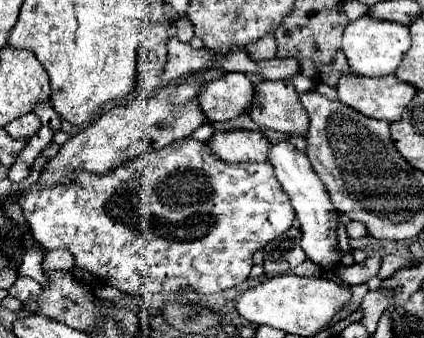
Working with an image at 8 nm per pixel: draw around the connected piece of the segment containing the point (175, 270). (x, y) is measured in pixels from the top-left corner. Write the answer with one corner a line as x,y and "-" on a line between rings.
184,137
178,139
174,143
170,143
164,149
152,151
144,157
136,157
136,159
126,159
122,165
118,165
116,169
110,169
102,175
94,175
90,171
74,171
70,175
70,181
66,183
58,183
52,187
44,187
40,185
40,181
20,189
18,195
18,205
24,213
26,225
32,231
32,237
46,249
66,249
72,253
74,257
74,265
90,271
92,275
96,275
98,279
102,279
106,285
116,287
120,291
126,291
130,295
146,295
146,293
160,293
160,291
176,291
182,287
192,287
198,293
218,293
222,289
230,289
240,285
242,281
246,281
246,277
250,275
252,269
252,255
262,249
268,241
272,241
274,237
286,233
292,223
294,223
294,209
290,205
288,195
284,193
284,189
280,187
274,169
270,163
224,163
222,159
218,159
216,155
212,155
208,143
196,141
192,137

